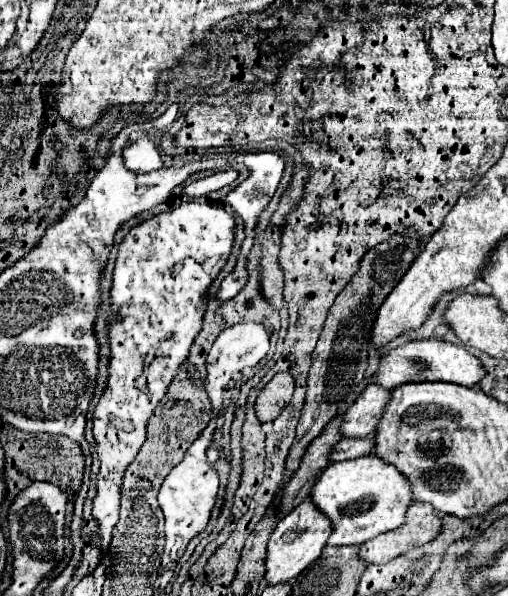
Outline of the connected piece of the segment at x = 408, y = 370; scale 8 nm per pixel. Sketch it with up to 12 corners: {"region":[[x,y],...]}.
{"region":[[408,341],[382,357],[386,389],[444,381],[474,387],[486,371],[462,345]]}

